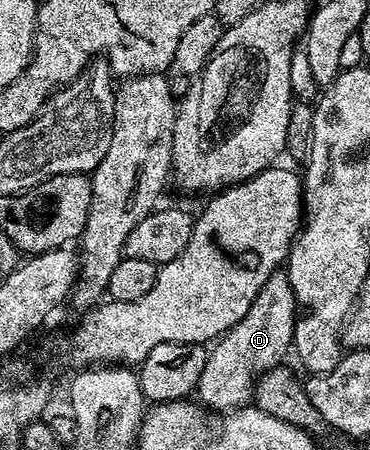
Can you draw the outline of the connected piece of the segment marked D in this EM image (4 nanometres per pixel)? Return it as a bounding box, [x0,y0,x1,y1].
[197,270,298,413]

